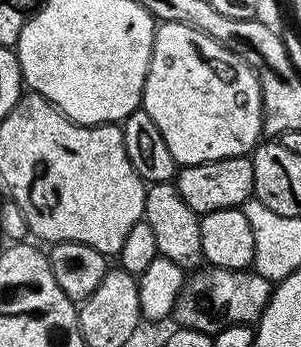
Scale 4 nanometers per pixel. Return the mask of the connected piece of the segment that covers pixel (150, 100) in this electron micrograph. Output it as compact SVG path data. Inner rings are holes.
M176 22L156 25L141 108L152 117L176 165L182 167L248 155L253 152L264 131L263 97L259 91L259 80L249 63L235 51L205 36L205 32Z

